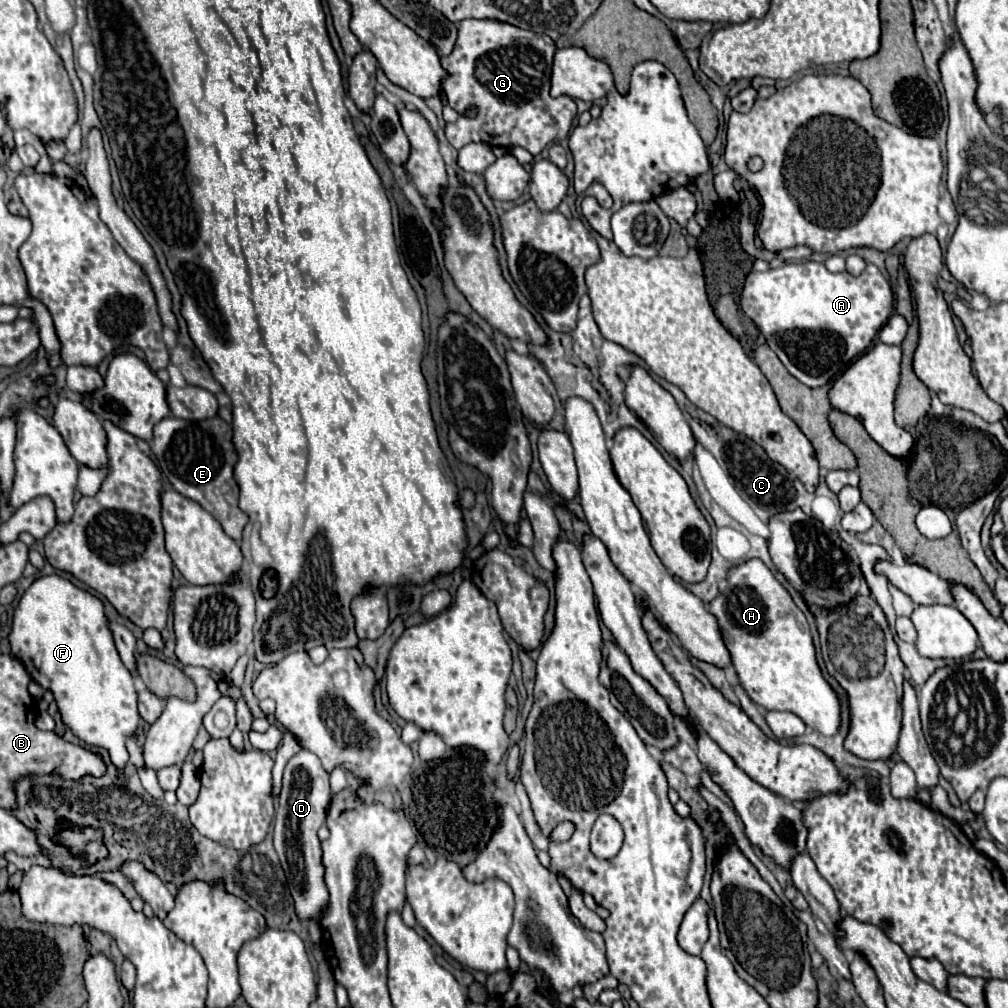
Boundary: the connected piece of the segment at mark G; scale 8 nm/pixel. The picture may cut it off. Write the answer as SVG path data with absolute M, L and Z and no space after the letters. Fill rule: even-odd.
M462 20L452 54L440 58L446 72L442 92L448 104L460 110L458 120L444 128L448 142L454 148L476 140L500 148L522 146L536 156L546 144L566 138L576 116L576 104L570 96L560 96L558 100L550 96L554 50L556 46L548 36L538 36L506 22ZM470 104L478 106L476 118L462 116L462 110Z

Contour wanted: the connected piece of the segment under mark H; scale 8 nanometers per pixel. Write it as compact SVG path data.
M758 558L734 566L728 584L728 590L718 594L708 608L718 620L724 646L750 700L766 710L792 712L824 736L836 734L842 712L840 700L816 662L810 626L788 590Z

